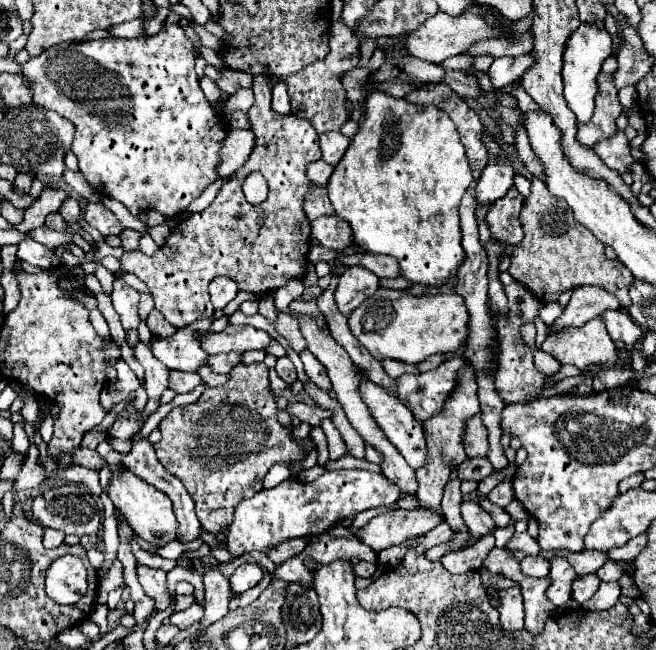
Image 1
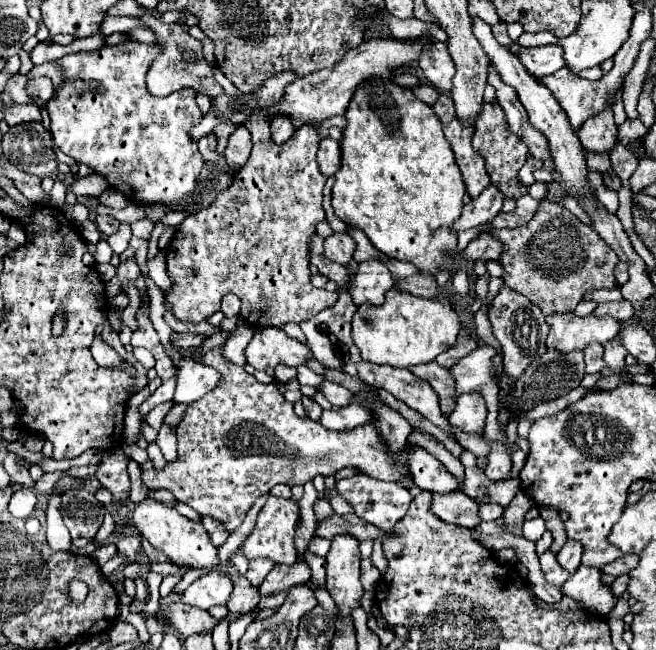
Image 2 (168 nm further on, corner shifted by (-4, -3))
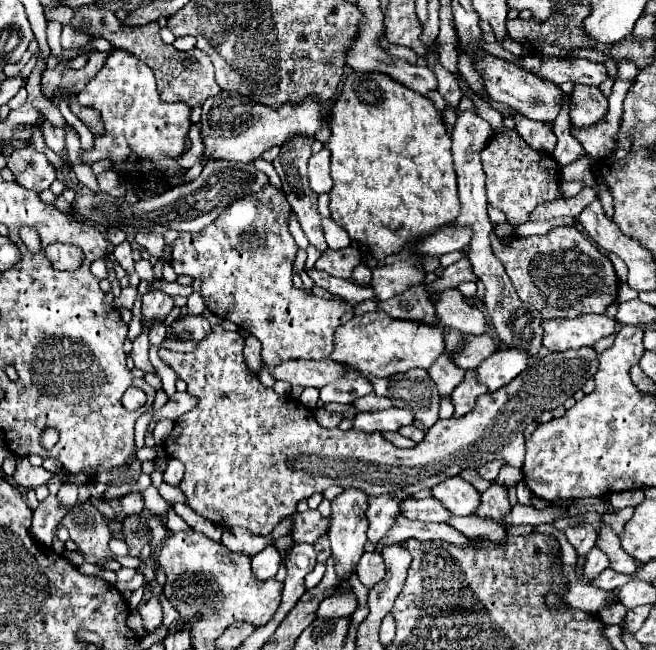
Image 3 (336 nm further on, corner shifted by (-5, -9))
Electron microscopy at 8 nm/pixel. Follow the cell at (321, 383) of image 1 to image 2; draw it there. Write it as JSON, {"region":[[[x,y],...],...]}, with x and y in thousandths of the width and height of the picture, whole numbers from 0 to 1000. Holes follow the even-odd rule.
{"region":[[[492,585],[489,591],[489,606],[508,622],[508,625],[529,625],[535,618],[535,606],[529,597],[511,591],[511,588],[502,588],[502,585]]]}

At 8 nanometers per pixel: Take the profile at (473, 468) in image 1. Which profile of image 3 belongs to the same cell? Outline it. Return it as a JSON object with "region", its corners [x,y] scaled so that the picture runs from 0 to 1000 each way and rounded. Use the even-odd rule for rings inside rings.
{"region":[[[753,708],[753,711],[744,711],[744,714],[738,714],[735,717],[735,723],[729,723],[729,729],[738,735],[738,738],[744,738],[744,742],[753,742],[756,738],[756,732],[759,732],[759,726],[762,726],[762,720],[765,717],[771,717],[774,711],[771,708]]]}

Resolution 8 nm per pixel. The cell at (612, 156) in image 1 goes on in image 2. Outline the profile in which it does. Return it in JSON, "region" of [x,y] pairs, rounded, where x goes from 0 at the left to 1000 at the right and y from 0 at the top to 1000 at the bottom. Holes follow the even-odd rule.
{"region":[[[922,169],[898,182],[880,203],[889,228],[907,237],[931,237],[941,222],[941,194],[934,188],[934,169]]]}

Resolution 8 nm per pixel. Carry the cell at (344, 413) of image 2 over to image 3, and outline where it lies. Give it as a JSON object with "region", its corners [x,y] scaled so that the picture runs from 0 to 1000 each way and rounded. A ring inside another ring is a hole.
{"region":[[[595,628],[595,631],[576,631],[564,637],[543,637],[540,658],[555,665],[607,665],[613,655],[631,652],[631,640],[625,631]]]}

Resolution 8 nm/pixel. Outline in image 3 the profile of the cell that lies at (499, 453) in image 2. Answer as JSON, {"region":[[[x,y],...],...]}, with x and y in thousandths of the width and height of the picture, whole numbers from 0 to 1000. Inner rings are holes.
{"region":[[[750,745],[738,760],[735,760],[735,775],[726,788],[738,800],[753,800],[759,803],[768,815],[777,812],[777,806],[768,800],[771,791],[777,791],[777,772],[774,772],[774,754],[762,745]]]}

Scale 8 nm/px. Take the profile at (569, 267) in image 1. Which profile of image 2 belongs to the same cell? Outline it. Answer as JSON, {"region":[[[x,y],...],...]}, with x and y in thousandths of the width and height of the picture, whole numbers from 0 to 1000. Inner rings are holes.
{"region":[[[822,308],[809,342],[794,351],[752,354],[752,360],[770,375],[770,388],[761,397],[770,412],[770,437],[803,455],[831,486],[873,480],[892,446],[944,440],[934,425],[934,412],[944,403],[941,391],[898,345],[886,342],[849,311]]]}

